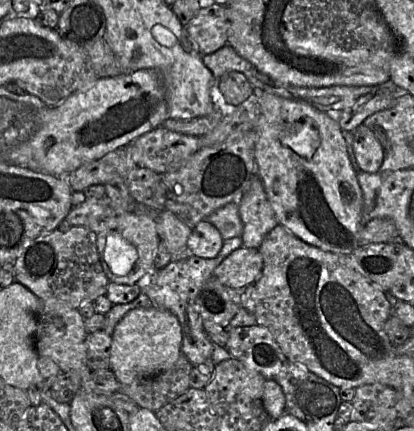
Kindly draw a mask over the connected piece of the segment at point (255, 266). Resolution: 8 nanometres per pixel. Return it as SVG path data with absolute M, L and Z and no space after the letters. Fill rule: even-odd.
M241 247L216 267L213 277L225 286L243 290L257 281L262 268L263 258L259 250Z

